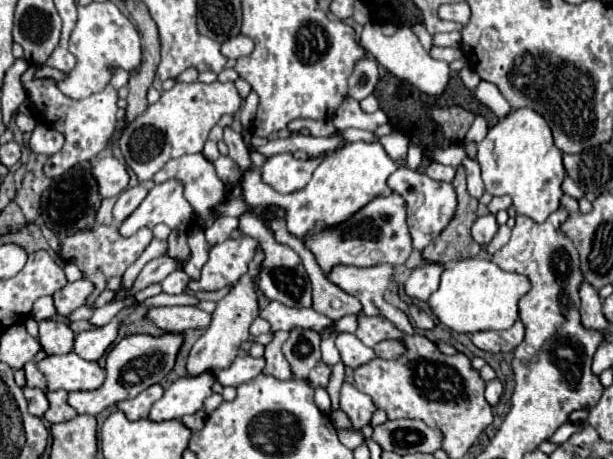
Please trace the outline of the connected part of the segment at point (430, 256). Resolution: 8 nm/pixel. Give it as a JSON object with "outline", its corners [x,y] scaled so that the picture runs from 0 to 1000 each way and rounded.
{"outline":[[[757,364],[744,368],[744,386],[737,394],[744,420],[747,420],[747,455],[744,473],[734,481],[731,499],[711,525],[705,525],[692,547],[688,560],[701,573],[734,573],[747,564],[777,560],[783,547],[783,534],[767,516],[767,495],[777,481],[777,447],[780,438],[767,429],[760,416],[760,373]]]}

